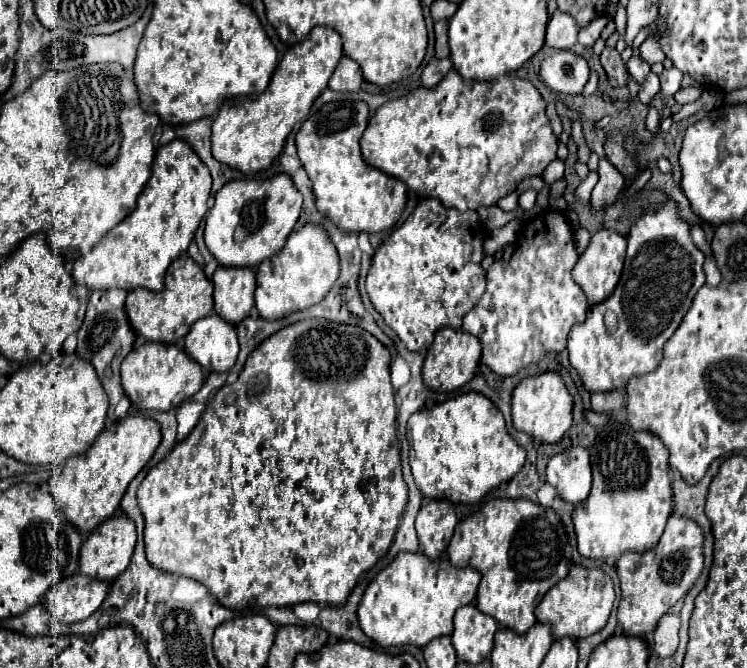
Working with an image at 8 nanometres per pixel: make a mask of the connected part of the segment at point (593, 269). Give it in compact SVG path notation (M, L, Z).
M600 229L598 233L592 235L590 245L580 255L578 263L574 265L574 273L572 273L574 281L584 289L590 305L602 303L604 299L610 297L610 293L614 291L614 287L620 279L620 273L624 267L624 257L626 257L626 239L620 233L616 233L612 229Z

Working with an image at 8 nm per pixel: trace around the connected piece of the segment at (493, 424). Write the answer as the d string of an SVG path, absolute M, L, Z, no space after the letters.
M476 391L416 411L408 419L408 435L410 435L410 451L412 451L410 457L412 475L416 487L428 499L446 499L452 503L466 503L466 505L478 503L488 491L492 491L504 481L510 481L520 471L526 457L524 449L520 449L520 445L516 445L516 441L512 441L512 437L508 435L504 417L498 411L498 407L488 397Z

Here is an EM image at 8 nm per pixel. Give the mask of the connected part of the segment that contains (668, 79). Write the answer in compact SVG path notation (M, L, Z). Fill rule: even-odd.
M676 67L674 69L664 69L662 75L660 75L660 91L658 91L658 97L664 99L664 97L674 95L680 89L680 83L682 83L682 73Z

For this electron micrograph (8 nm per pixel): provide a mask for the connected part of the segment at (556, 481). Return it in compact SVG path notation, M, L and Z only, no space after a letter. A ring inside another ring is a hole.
M572 447L548 461L546 481L556 487L560 499L578 505L590 493L592 471L590 453L584 447Z

